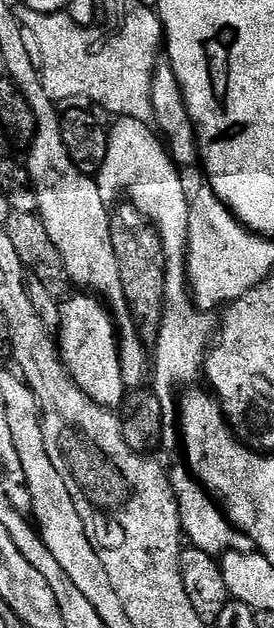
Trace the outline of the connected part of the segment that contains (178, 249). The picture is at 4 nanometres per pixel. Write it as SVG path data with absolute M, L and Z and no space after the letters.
M125 118L115 119L113 123L114 129L111 127L108 132L108 158L104 158L104 166L98 171L96 179L102 201L107 206L125 197L136 210L140 210L140 214L153 222L162 239L166 259L166 312L162 315L158 343L152 348L152 392L159 401L166 402L174 395L175 399L183 386L197 381L194 380L197 376L199 379L216 332L216 324L194 303L188 291L186 254L192 235L190 200L186 197L186 184L178 173L181 172L179 165L174 163L159 133L150 124Z

